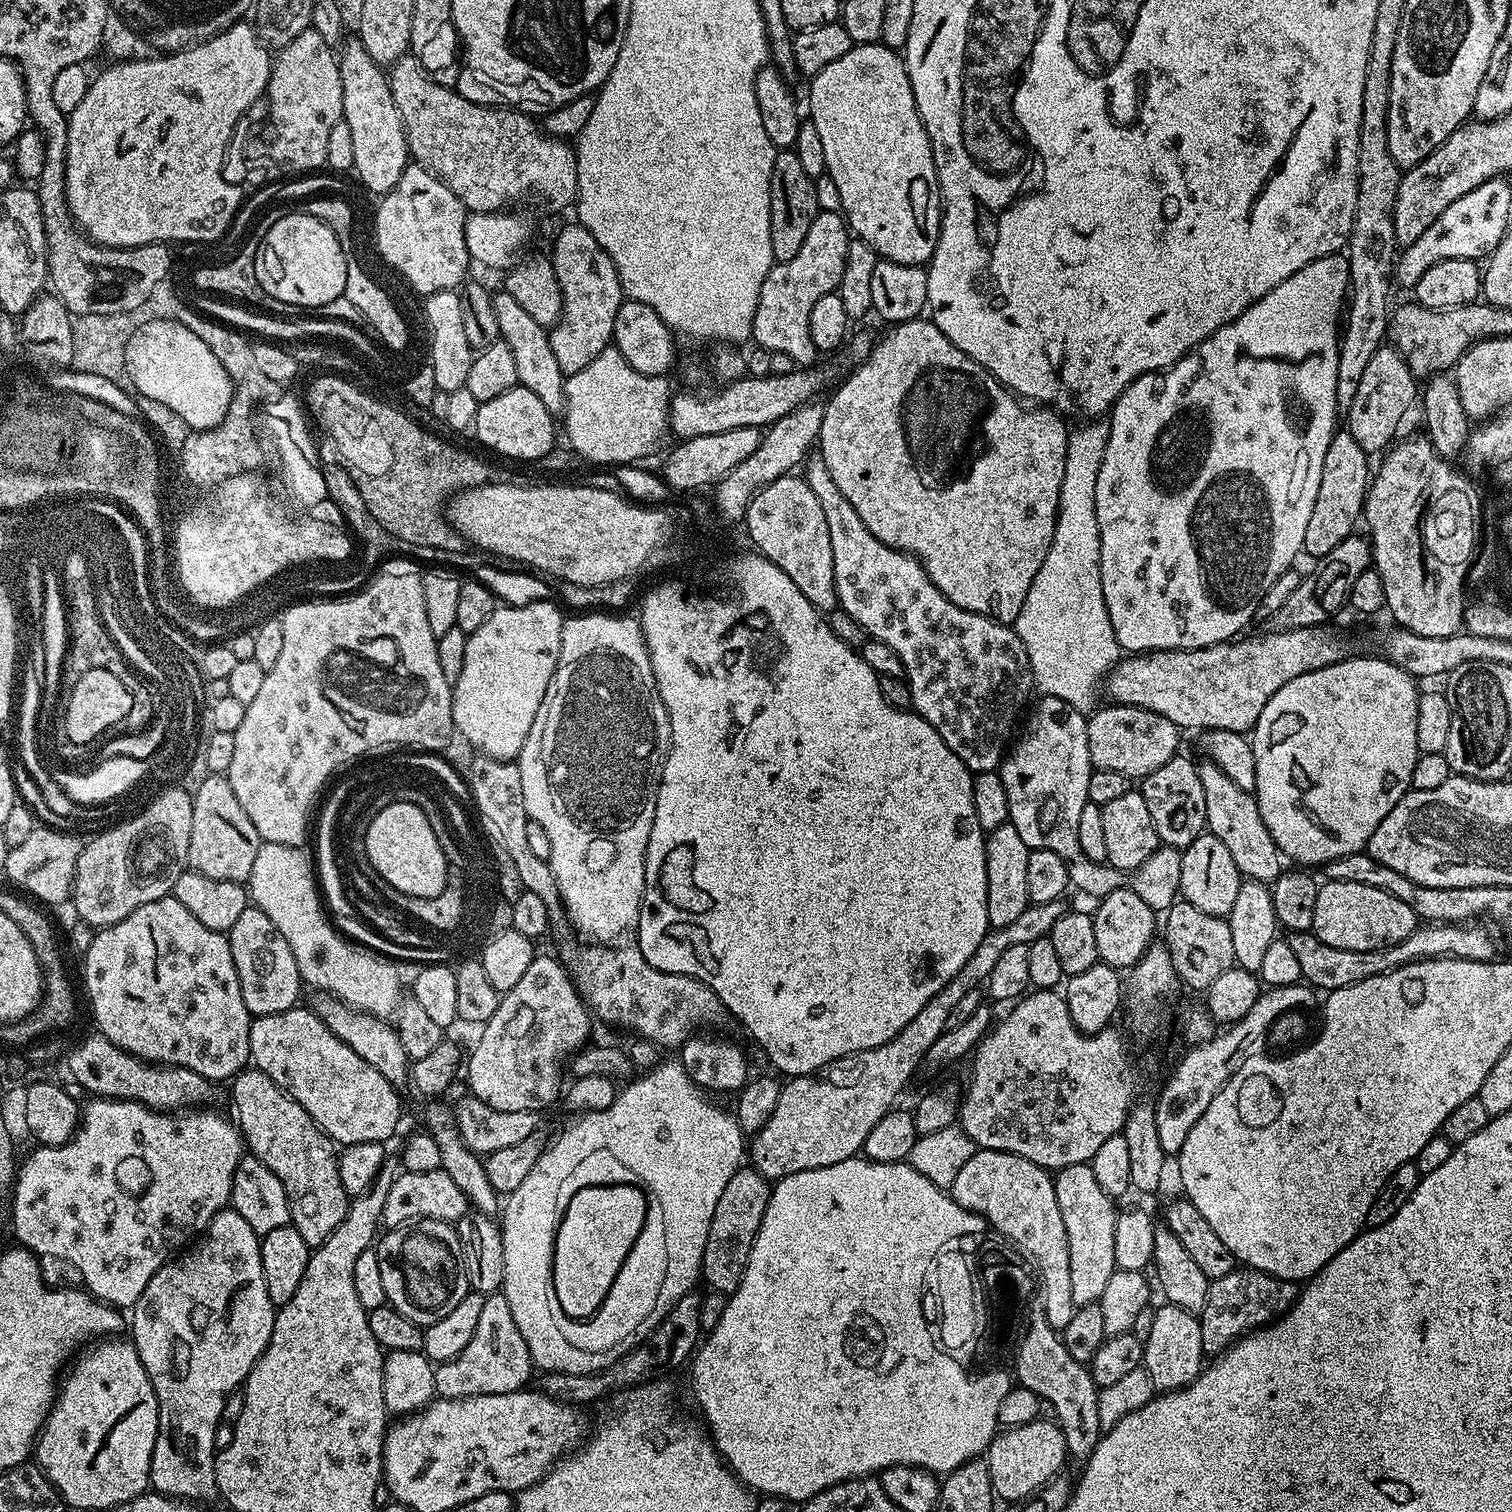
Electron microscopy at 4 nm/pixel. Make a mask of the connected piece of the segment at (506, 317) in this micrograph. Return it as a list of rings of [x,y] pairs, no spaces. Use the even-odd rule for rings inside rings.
[[[497,291],[493,295],[492,305],[494,314],[498,318],[500,339],[506,342],[506,346],[510,346],[510,354],[514,354],[519,387],[538,394],[546,410],[553,414],[563,413],[566,374],[558,366],[558,360],[554,358],[554,350],[550,346],[548,337],[549,329],[538,326],[538,322],[534,322],[534,318],[530,318],[530,314],[526,314],[526,310],[522,310],[522,306],[518,306],[518,302],[514,302],[514,298],[510,298],[510,294],[506,291]]]

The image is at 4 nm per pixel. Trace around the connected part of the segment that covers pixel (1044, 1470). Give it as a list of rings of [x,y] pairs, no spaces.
[[[1037,1418],[1034,1422],[1026,1422],[1026,1426],[1004,1428],[992,1437],[988,1446],[986,1459],[990,1470],[992,1491],[1004,1502],[1019,1502],[1033,1496],[1051,1476],[1065,1467],[1064,1460],[1068,1456],[1068,1447],[1064,1430],[1059,1423],[1051,1419]]]

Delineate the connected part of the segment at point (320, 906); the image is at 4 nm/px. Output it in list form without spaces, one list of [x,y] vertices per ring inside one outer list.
[[[261,843],[258,855],[254,857],[254,870],[250,870],[250,878],[246,882],[247,891],[250,893],[250,900],[255,907],[262,910],[262,914],[266,914],[266,918],[270,918],[270,922],[274,922],[274,926],[278,926],[278,934],[282,934],[282,938],[286,938],[286,942],[290,942],[290,950],[294,950],[294,962],[298,962],[298,970],[300,971],[301,981],[305,985],[308,984],[312,988],[320,988],[325,993],[331,994],[340,1000],[343,1004],[348,1004],[355,1008],[357,1012],[368,1012],[371,1016],[381,1018],[391,1017],[391,1012],[401,1007],[402,995],[400,996],[400,968],[401,965],[390,956],[378,952],[373,948],[368,948],[364,944],[357,943],[355,940],[345,938],[337,931],[336,925],[330,919],[329,913],[326,911],[325,901],[322,899],[321,889],[318,887],[317,869],[314,867],[314,860],[311,855],[307,856],[304,848],[295,848],[294,846],[282,846],[281,844],[265,844]]]

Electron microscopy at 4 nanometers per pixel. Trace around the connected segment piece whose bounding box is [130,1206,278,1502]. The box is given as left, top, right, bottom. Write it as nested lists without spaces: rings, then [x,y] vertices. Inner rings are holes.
[[[230,1206],[223,1208],[208,1223],[207,1228],[202,1233],[202,1238],[197,1239],[187,1250],[181,1251],[179,1255],[164,1264],[146,1282],[146,1290],[138,1298],[138,1302],[130,1309],[130,1328],[132,1324],[131,1343],[136,1346],[136,1353],[146,1366],[146,1374],[154,1386],[154,1394],[158,1398],[158,1438],[154,1442],[154,1454],[150,1458],[150,1478],[148,1479],[151,1491],[160,1493],[161,1496],[174,1496],[177,1500],[187,1500],[189,1502],[201,1502],[200,1500],[216,1500],[218,1493],[216,1490],[216,1479],[214,1478],[214,1466],[216,1465],[217,1450],[214,1446],[215,1431],[225,1419],[224,1407],[228,1404],[228,1399],[232,1396],[232,1391],[239,1389],[244,1380],[250,1374],[250,1370],[258,1362],[258,1358],[266,1350],[270,1342],[270,1334],[274,1330],[274,1318],[276,1317],[277,1305],[270,1302],[270,1294],[266,1294],[266,1278],[262,1274],[262,1254],[260,1253],[261,1237],[257,1236],[254,1230],[250,1230],[250,1225],[246,1223],[246,1218],[238,1214]]]

